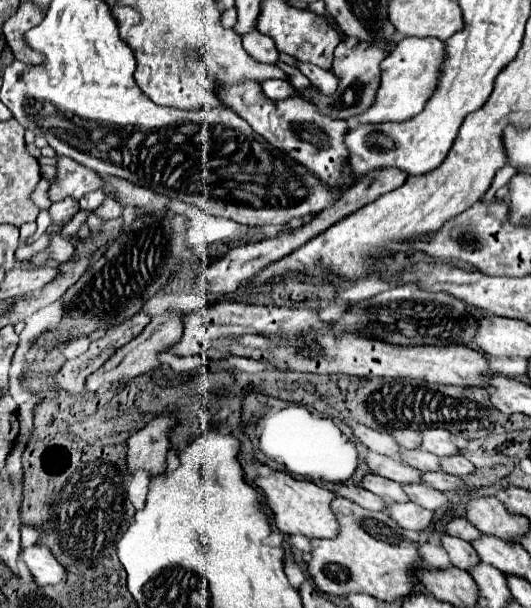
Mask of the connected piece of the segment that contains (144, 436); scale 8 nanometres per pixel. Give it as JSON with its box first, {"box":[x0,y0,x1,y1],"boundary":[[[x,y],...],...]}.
{"box":[127,414,173,478],"boundary":[[[163,414],[127,440],[127,468],[131,474],[137,470],[145,470],[153,478],[165,474],[165,456],[169,452],[167,432],[173,422],[171,416]]]}

